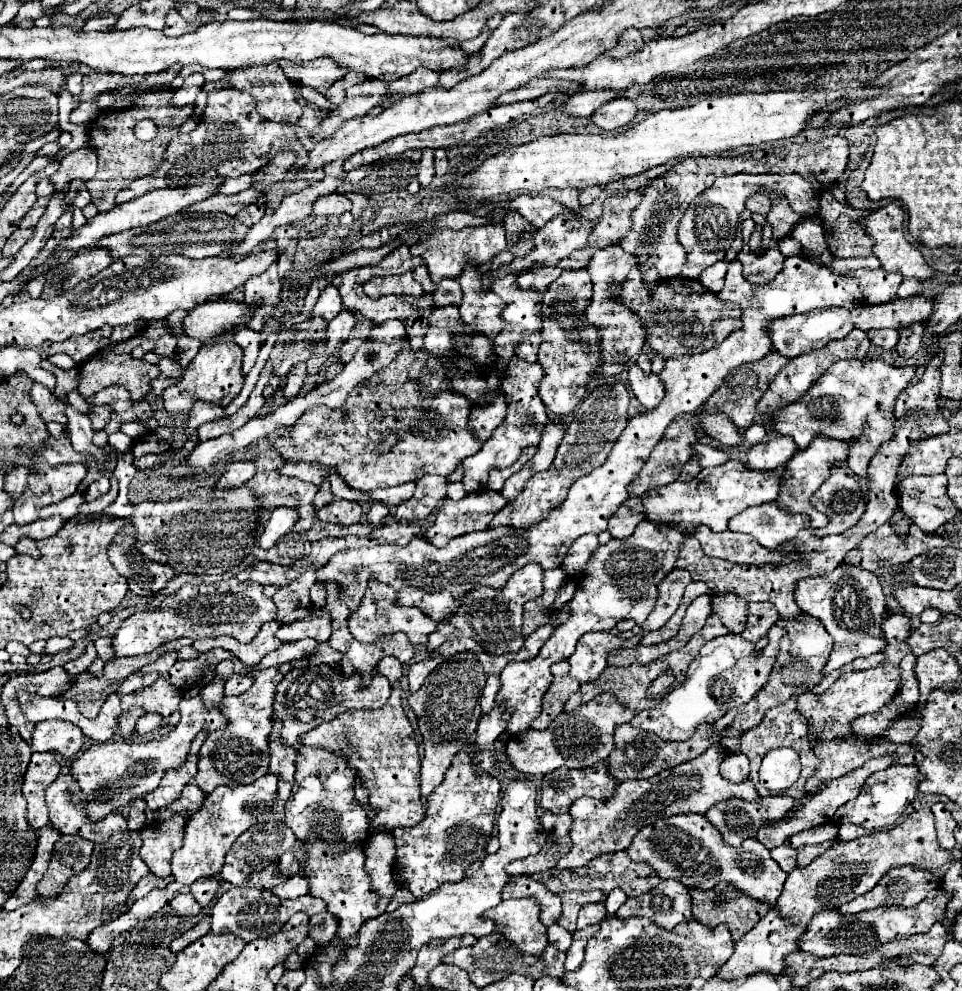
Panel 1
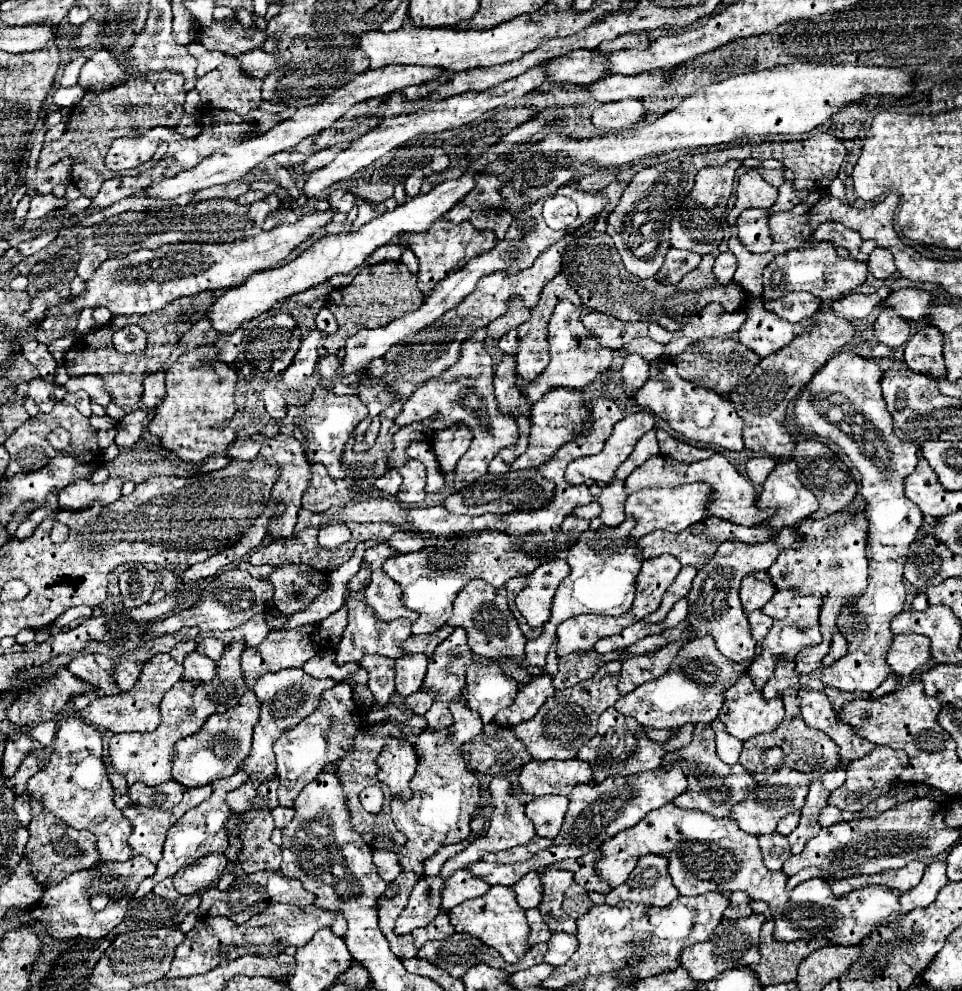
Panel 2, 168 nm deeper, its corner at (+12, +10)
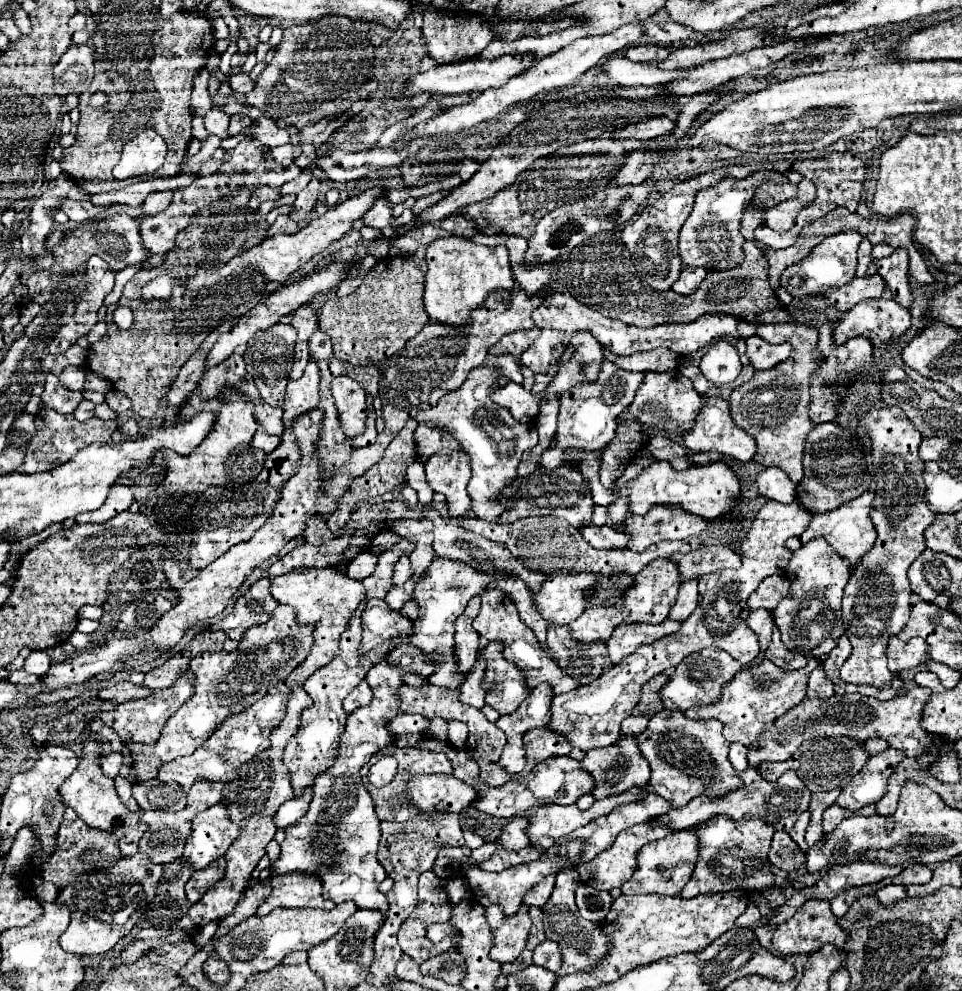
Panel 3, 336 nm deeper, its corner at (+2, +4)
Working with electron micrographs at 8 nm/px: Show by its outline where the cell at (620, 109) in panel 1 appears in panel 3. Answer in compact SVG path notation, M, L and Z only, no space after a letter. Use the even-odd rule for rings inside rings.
M656 116L656 118L648 118L648 120L640 120L636 124L628 124L620 130L614 130L612 134L616 138L634 138L634 140L648 140L648 138L656 138L656 136L666 136L672 134L676 128L676 124L666 118L666 116Z

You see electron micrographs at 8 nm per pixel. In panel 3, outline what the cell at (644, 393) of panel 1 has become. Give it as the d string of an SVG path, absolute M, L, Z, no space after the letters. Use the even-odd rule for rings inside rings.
M720 396L706 398L702 410L698 412L698 418L696 418L694 426L688 432L682 434L684 446L690 452L710 452L710 450L718 450L718 452L722 452L726 456L732 456L732 458L738 458L742 462L752 460L752 456L756 452L756 442L742 428L734 426L734 420L730 420L730 408L728 406L730 406L728 400L724 400Z

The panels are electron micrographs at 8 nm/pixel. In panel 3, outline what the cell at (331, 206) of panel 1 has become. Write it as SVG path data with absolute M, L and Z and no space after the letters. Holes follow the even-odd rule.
M378 198L378 202L374 202L374 206L364 214L362 220L364 224L374 226L374 228L386 228L392 224L392 210L386 200Z

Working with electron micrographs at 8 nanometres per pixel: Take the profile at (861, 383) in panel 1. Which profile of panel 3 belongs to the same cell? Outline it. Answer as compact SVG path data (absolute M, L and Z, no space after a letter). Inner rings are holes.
M862 400L860 404L854 406L854 416L856 416L856 428L866 430L866 434L872 442L872 458L876 464L878 486L876 486L876 498L872 502L870 518L878 530L878 540L876 540L874 548L862 558L862 564L850 574L850 580L844 588L842 618L844 618L846 636L850 638L850 644L852 644L852 654L840 668L840 678L848 684L876 686L876 688L884 690L884 688L890 688L892 680L894 680L894 674L886 666L888 638L896 636L902 630L902 626L906 626L906 622L910 618L910 608L912 608L912 600L910 600L912 590L910 590L906 572L908 572L910 564L924 552L924 548L926 548L924 530L926 530L926 526L930 526L930 522L934 522L936 514L924 502L924 478L922 478L924 462L918 456L922 436L918 434L918 430L914 430L914 426L906 418L906 414L898 406L884 406L882 402L876 404L870 400Z

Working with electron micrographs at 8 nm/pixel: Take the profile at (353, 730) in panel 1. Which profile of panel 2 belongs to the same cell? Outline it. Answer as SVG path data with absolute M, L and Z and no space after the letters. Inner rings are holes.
M388 738L384 752L378 758L380 772L378 780L388 784L392 794L406 796L408 792L408 780L416 772L418 760L414 754L414 746L408 740L394 740Z

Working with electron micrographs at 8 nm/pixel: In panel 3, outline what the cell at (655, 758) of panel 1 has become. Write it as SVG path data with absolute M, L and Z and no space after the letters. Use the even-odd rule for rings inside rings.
M620 734L620 738L612 746L590 750L586 754L586 758L580 762L580 766L588 774L592 774L592 778L596 780L596 788L592 790L596 800L614 796L614 794L622 794L622 792L638 788L638 786L646 786L650 780L650 764L642 758L642 754L638 754L636 734Z

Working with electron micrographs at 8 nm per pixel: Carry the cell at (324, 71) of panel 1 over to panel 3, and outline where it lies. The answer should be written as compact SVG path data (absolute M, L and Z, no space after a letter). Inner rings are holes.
M238 72L238 74L234 74L234 76L230 78L230 86L232 86L232 90L236 90L236 92L252 92L254 86L256 86L256 82L250 78L250 74Z

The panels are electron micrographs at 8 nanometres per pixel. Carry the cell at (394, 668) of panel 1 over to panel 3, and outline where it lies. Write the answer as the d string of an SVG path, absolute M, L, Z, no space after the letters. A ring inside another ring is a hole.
M386 658L378 664L372 666L372 670L366 676L372 692L374 692L374 700L370 706L366 708L358 708L348 716L346 722L346 730L340 738L340 748L338 748L338 756L332 768L328 768L326 772L322 772L314 786L312 786L312 802L310 808L306 812L304 818L300 818L294 826L286 828L286 840L282 842L282 852L280 858L274 862L272 866L272 876L274 874L286 874L286 872L302 872L302 874L318 874L318 878L322 878L322 896L330 898L334 904L342 904L346 900L352 900L358 908L366 908L366 910L382 910L384 918L388 914L386 910L386 894L382 894L378 890L378 884L388 876L384 866L376 860L376 850L378 850L378 842L380 842L380 826L378 826L378 816L374 812L374 804L370 794L366 792L366 788L362 786L362 778L360 778L360 768L364 764L368 764L368 760L372 758L372 754L376 754L378 750L382 750L384 746L390 744L392 736L386 730L386 722L390 718L396 718L402 710L398 708L398 688L402 686L402 672L398 670L398 666L390 666L390 662L386 662Z

